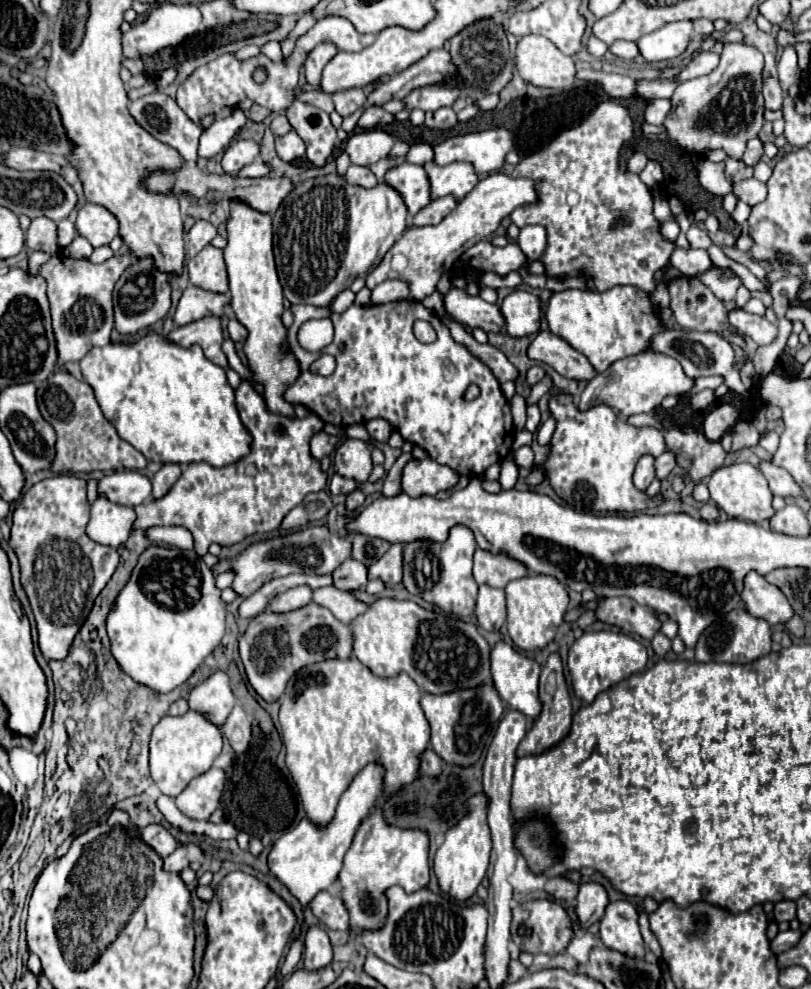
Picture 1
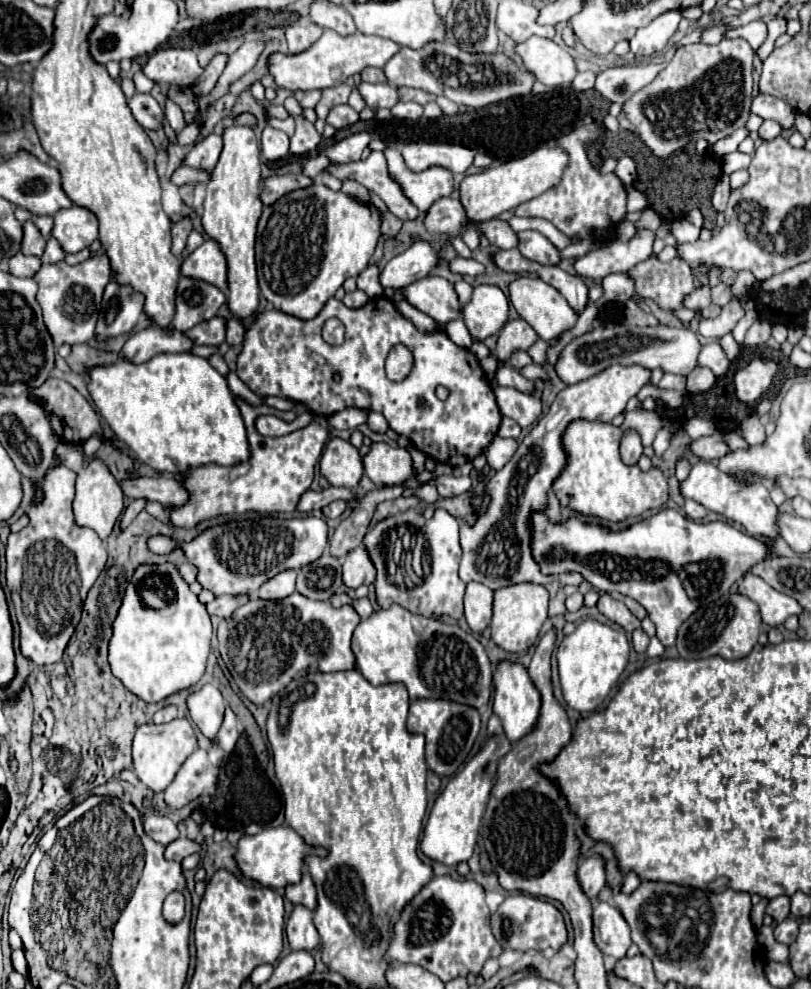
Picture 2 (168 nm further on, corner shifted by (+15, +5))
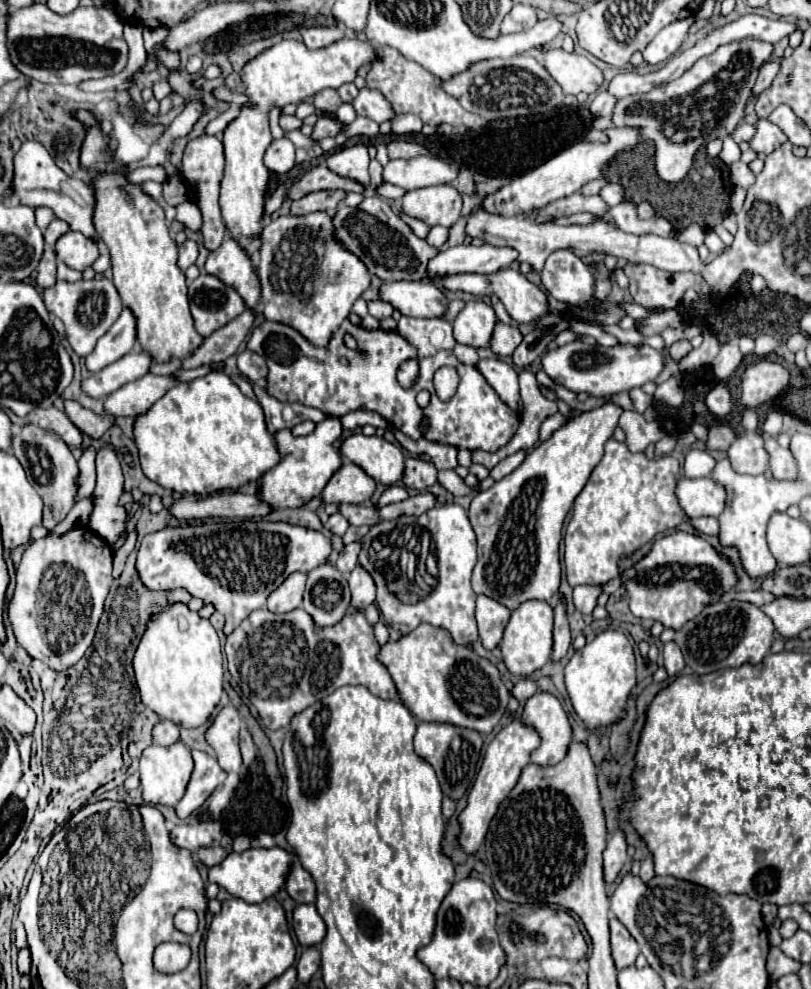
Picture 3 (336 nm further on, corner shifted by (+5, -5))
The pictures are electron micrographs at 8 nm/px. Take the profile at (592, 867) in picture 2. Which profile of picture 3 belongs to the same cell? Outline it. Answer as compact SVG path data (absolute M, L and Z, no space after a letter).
M617 831L607 841L607 847L603 851L603 877L605 877L607 885L611 885L617 879L617 875L619 875L625 859L627 859L625 837L623 837L623 833Z

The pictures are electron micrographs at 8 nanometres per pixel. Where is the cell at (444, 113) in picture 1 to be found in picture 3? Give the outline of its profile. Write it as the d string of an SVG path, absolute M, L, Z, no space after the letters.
M405 113L405 115L395 115L391 119L393 123L393 133L395 135L405 135L405 133L419 133L423 129L423 121L413 115L413 113Z

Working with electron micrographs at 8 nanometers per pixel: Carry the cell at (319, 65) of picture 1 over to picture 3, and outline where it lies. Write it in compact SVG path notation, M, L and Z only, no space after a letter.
M337 25L331 27L303 27L301 35L303 35L303 43L305 43L307 49L323 49L323 47L343 39L345 29L337 27Z

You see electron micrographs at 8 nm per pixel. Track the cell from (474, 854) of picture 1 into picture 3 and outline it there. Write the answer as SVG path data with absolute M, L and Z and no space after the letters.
M519 719L505 725L497 733L497 737L489 743L489 747L485 751L485 757L483 757L483 765L477 773L477 779L475 779L473 787L469 789L469 793L467 793L467 805L457 817L457 821L461 825L461 833L457 835L457 843L467 855L475 855L477 849L481 847L481 843L485 841L489 823L495 817L495 813L499 809L499 803L515 787L521 769L529 763L529 755L537 747L539 747L539 735L533 729L525 727Z

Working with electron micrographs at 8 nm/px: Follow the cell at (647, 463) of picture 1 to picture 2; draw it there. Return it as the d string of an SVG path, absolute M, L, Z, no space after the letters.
M627 429L621 439L621 459L627 465L635 465L639 461L641 453L643 453L643 445L641 445L639 433L633 429Z

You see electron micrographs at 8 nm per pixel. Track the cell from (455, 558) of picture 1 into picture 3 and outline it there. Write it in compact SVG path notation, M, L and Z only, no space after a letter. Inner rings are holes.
M447 503L447 505L437 505L419 517L397 517L395 521L379 521L375 527L369 529L369 533L361 539L361 543L363 543L363 549L359 553L359 563L373 575L373 579L377 583L377 601L375 603L377 603L379 611L383 613L387 625L391 625L399 633L409 633L419 623L429 623L433 627L447 629L455 643L471 645L477 639L477 625L475 625L475 597L477 595L473 593L471 583L469 583L473 565L477 561L477 551L475 551L477 543L475 543L475 533L471 529L467 513L461 505ZM405 523L415 523L419 527L425 527L431 533L431 539L433 539L435 551L437 551L439 583L431 591L431 595L427 595L425 599L419 599L417 603L403 603L395 593L391 593L387 589L383 573L377 569L377 565L369 557L369 547L373 543L373 539L377 539L383 533L391 533L397 525L405 525Z

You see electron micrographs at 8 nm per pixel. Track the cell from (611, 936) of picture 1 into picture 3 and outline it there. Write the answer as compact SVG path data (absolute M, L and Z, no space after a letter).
M611 915L609 919L611 927L611 951L613 951L613 961L615 967L621 971L625 967L631 967L639 955L639 945L631 937L631 933L625 929L625 925Z

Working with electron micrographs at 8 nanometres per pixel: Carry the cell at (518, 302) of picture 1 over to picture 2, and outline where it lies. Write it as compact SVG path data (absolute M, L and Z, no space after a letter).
M479 285L473 289L471 301L461 307L461 317L473 339L483 341L501 331L507 323L509 301L507 295L495 285Z

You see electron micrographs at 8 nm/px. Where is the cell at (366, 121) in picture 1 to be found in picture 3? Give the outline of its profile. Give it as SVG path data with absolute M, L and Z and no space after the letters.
M321 117L315 123L315 131L313 131L313 139L323 139L323 137L337 137L339 133L345 131L345 123L341 123L335 117Z

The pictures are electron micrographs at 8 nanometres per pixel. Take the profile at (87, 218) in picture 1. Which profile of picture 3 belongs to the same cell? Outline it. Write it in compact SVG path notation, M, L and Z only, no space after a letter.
M67 231L57 243L55 243L57 257L71 269L83 271L95 263L99 257L99 243L97 239L89 239L83 233Z

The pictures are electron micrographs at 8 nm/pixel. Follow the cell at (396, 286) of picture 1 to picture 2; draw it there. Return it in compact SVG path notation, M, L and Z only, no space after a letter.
M413 243L405 253L393 257L381 273L383 287L401 289L417 279L427 277L439 263L439 251L429 243Z

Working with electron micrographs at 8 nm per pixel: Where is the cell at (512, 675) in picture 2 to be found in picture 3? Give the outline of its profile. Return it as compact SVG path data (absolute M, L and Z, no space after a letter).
M539 691L529 697L519 719L523 725L535 729L541 739L541 745L531 753L533 763L553 765L565 757L567 745L573 741L573 733L567 715L555 695Z

